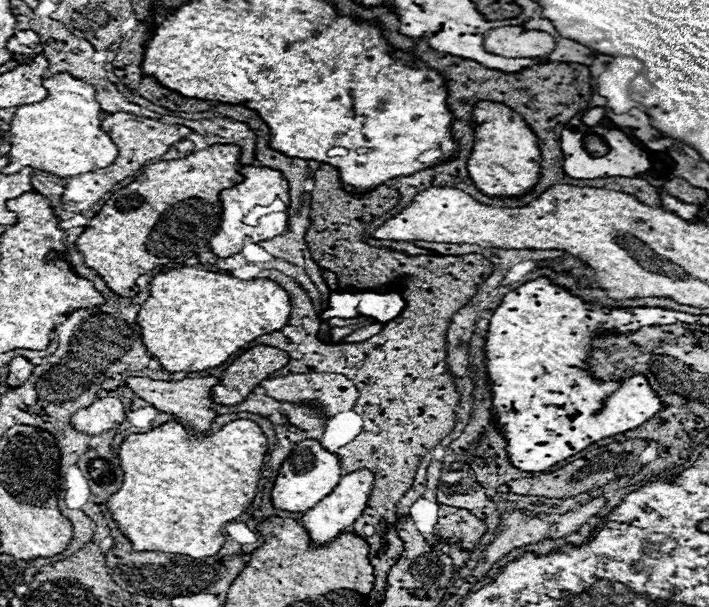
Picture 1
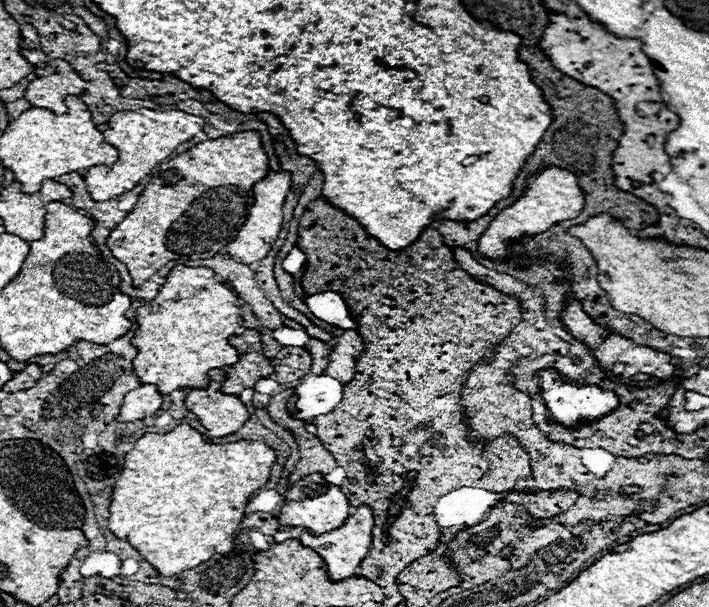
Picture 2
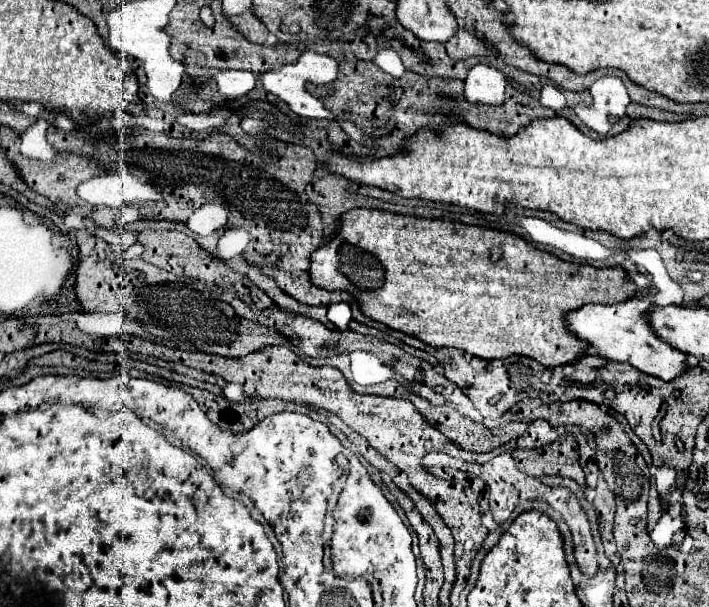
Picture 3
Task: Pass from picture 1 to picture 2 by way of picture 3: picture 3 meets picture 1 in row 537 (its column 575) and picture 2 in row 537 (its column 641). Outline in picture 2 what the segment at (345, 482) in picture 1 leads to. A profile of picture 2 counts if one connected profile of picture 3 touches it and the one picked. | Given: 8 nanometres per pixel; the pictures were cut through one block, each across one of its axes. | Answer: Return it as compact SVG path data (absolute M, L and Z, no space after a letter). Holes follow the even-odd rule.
M354 506L352 512L350 512L350 516L348 516L348 520L344 522L344 526L340 526L336 530L330 530L326 534L320 534L320 536L310 534L308 530L302 530L302 534L300 534L298 540L302 542L302 546L308 546L316 554L322 556L322 560L326 562L328 576L332 580L344 580L344 578L356 576L356 570L358 570L360 562L368 554L370 542L372 542L372 528L374 528L372 510L368 506Z

